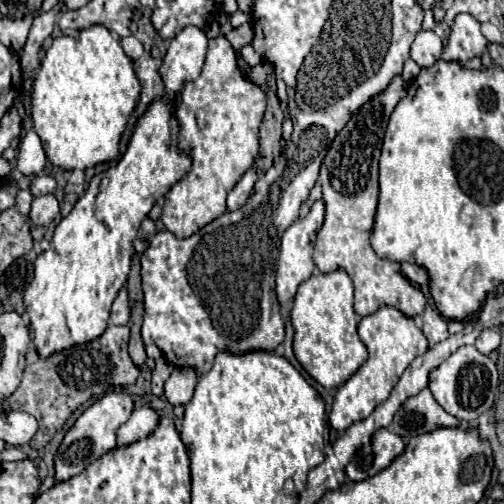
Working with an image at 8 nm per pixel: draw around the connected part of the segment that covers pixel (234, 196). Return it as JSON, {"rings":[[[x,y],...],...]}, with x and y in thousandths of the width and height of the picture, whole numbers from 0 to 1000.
{"rings":[[[500,331],[500,335],[468,363],[468,371],[452,383],[452,399],[448,399],[448,415],[452,415],[452,419],[468,419],[476,407],[484,407],[484,399],[492,395],[496,379],[500,379],[500,371],[504,371],[504,363],[508,363],[508,355],[512,355],[512,343],[508,343],[508,335]]]}

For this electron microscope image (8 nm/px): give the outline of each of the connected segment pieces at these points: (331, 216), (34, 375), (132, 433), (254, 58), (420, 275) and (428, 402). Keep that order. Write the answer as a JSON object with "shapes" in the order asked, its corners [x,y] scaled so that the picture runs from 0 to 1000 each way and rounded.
{"shapes":[[[[786,149],[762,185],[750,185],[738,192],[738,200],[726,200],[698,228],[698,240],[690,240],[690,248],[683,248],[683,256],[663,272],[635,327],[647,431],[623,486],[623,522],[639,542],[683,534],[694,546],[702,558],[702,617],[710,617],[714,629],[726,629],[762,605],[778,605],[810,629],[829,625],[843,611],[843,587],[798,546],[794,522],[754,514],[734,490],[734,462],[750,403],[750,315],[758,276],[774,224],[790,208],[794,192],[802,192],[802,185],[802,157]]],[[[214,645],[210,657],[167,685],[147,685],[123,692],[119,700],[103,700],[99,708],[83,712],[75,696],[63,688],[52,704],[52,732],[44,760],[36,764],[32,780],[16,788],[16,804],[36,815],[52,815],[71,827],[75,855],[60,875],[63,891],[87,891],[95,875],[119,855],[131,831],[171,796],[194,792],[222,772],[246,772],[266,764],[278,744],[278,732],[262,720],[254,704],[254,645]]],[[[298,808],[266,812],[258,831],[250,839],[242,839],[234,851],[234,887],[246,887],[246,883],[258,883],[274,871],[294,867],[310,851],[313,831],[317,831],[313,819]]],[[[484,89],[484,93],[472,101],[472,109],[484,117],[484,125],[488,125],[496,137],[520,121],[520,117],[516,117],[516,109],[500,97],[500,89]]],[[[798,522],[798,530],[802,530],[802,546],[806,546],[817,562],[825,562],[837,577],[849,577],[849,542],[845,542],[841,530],[817,526],[817,522]]],[[[845,768],[829,784],[810,788],[802,804],[794,804],[770,851],[794,867],[821,867],[837,855],[857,855],[865,847],[909,847],[909,843],[913,835],[893,819],[885,819]]]]}

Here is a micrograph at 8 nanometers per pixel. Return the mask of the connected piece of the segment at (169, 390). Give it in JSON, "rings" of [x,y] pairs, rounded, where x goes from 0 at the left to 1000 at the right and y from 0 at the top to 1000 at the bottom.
{"rings":[[[361,728],[361,732],[345,732],[341,744],[333,748],[329,764],[325,764],[325,776],[329,776],[329,792],[341,800],[341,804],[365,804],[381,792],[385,784],[385,768],[389,768],[389,740],[385,732],[377,728]]]}

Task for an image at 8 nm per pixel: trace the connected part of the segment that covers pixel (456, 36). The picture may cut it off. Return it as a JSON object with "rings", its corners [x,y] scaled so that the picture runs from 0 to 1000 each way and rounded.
{"rings":[[[925,26],[905,30],[893,54],[889,89],[877,105],[881,121],[933,121],[940,109],[956,109],[968,97],[968,77],[952,62],[952,46]]]}

